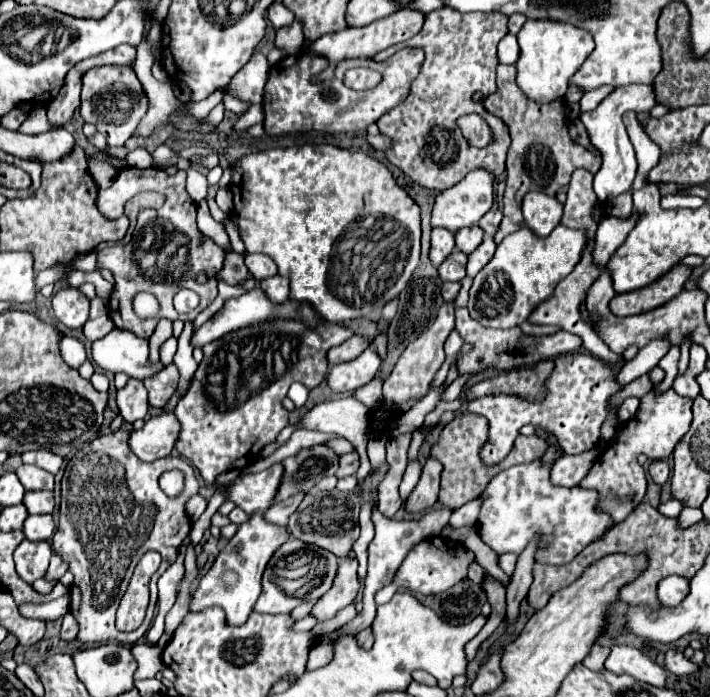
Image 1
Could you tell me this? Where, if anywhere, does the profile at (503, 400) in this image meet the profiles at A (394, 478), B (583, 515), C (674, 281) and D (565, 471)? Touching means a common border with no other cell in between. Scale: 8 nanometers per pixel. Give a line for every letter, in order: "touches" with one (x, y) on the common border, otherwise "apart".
A: apart
B: touches (556, 438)
C: apart
D: touches (582, 451)

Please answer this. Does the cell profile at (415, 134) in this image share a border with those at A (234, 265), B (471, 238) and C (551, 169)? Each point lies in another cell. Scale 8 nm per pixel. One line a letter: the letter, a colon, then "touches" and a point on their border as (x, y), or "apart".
A: apart
B: apart
C: touches (495, 115)

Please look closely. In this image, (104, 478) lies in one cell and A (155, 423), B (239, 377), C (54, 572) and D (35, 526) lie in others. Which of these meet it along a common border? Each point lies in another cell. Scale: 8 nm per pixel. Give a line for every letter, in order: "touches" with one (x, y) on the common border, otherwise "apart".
A: touches (139, 457)
B: touches (190, 464)
C: touches (63, 559)
D: touches (56, 527)

